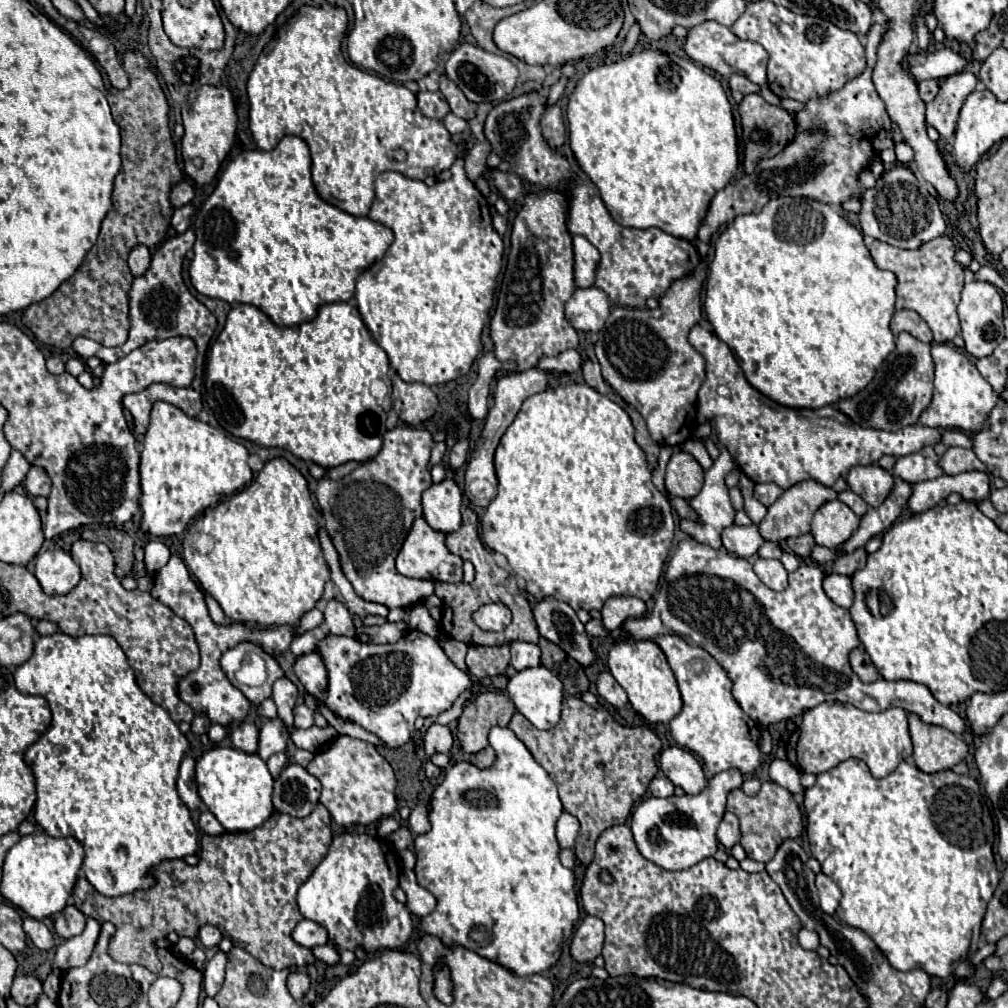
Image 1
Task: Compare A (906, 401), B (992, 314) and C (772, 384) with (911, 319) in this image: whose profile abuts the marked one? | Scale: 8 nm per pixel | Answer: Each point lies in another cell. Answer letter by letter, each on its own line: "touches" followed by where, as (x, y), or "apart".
A: touches (913, 337)
B: apart
C: touches (889, 324)

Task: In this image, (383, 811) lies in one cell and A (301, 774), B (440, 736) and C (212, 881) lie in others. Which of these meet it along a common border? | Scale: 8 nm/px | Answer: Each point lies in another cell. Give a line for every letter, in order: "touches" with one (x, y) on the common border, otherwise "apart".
A: touches (317, 779)
B: apart
C: touches (327, 811)

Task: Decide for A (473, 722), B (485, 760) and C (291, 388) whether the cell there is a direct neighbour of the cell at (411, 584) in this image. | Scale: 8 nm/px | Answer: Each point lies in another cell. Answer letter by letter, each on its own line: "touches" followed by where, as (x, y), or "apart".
A: apart
B: apart
C: touches (378, 451)

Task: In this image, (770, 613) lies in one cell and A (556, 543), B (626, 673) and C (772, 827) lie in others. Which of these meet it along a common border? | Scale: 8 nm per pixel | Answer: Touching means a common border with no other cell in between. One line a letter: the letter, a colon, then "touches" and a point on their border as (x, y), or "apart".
A: touches (666, 563)
B: touches (644, 639)
C: apart

